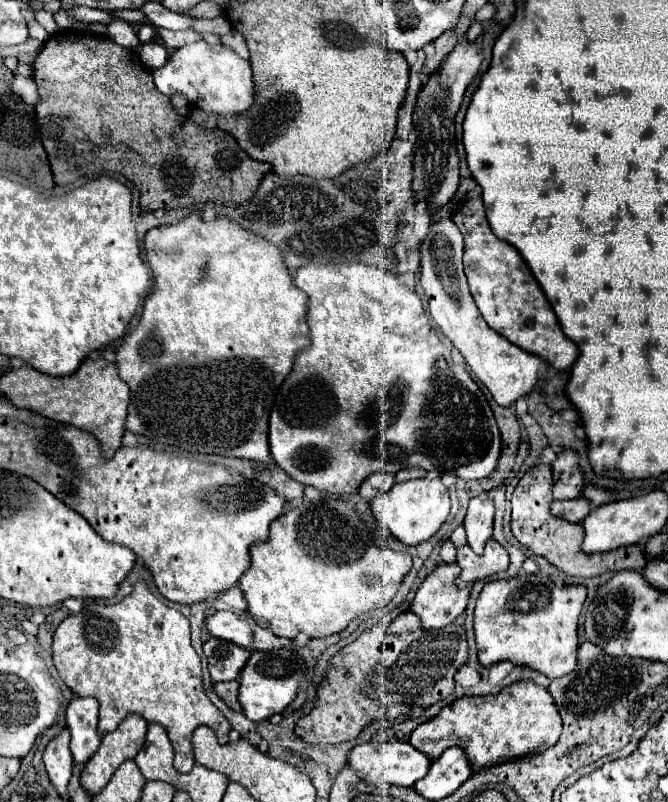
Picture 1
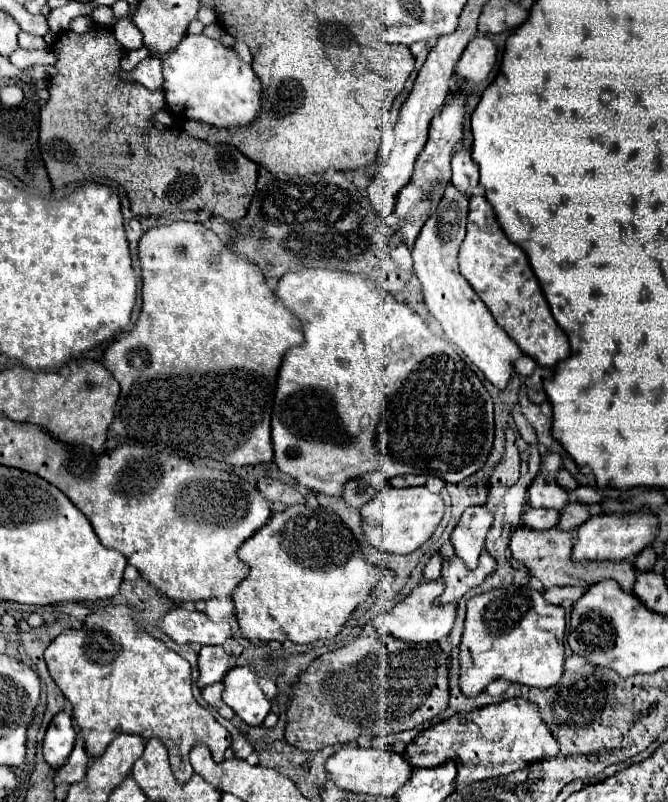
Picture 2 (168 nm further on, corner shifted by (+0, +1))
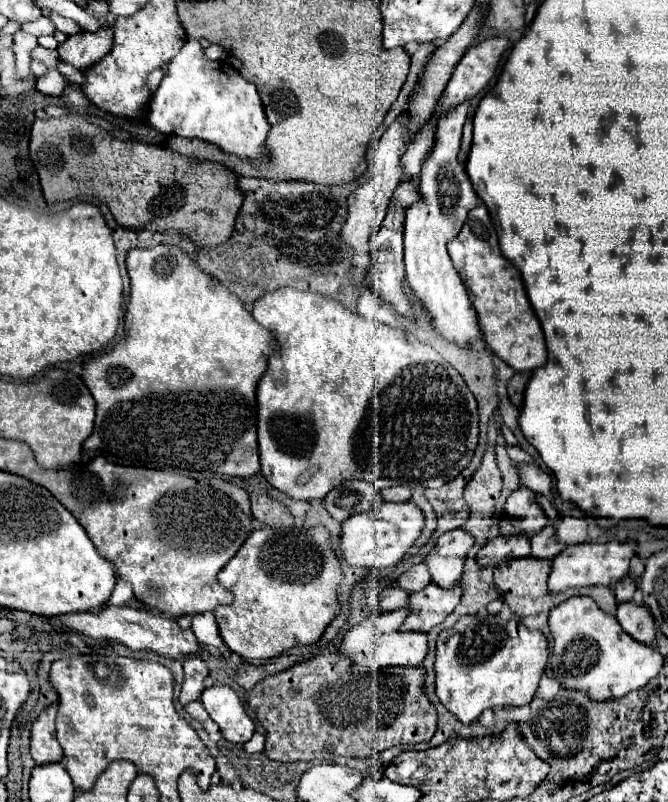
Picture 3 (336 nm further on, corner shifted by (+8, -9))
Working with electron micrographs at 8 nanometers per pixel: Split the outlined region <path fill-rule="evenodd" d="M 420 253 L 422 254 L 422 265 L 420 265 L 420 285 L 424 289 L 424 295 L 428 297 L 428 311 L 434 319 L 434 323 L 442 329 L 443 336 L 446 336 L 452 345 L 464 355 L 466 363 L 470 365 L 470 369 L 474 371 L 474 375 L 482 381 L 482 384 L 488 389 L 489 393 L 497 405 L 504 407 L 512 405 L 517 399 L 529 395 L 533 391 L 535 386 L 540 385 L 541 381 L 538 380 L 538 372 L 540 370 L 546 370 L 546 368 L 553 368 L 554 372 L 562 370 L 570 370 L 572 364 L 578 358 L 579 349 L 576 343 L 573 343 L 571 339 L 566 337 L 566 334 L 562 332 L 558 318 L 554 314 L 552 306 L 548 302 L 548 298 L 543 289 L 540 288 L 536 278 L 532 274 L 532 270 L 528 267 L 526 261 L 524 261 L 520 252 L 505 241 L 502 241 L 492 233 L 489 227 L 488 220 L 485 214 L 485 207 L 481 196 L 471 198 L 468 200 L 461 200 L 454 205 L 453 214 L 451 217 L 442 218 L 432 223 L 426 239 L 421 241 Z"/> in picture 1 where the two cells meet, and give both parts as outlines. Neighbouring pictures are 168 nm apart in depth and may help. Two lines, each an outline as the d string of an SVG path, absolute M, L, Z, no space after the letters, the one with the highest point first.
M481 196L458 201L451 219L464 237L464 274L484 321L510 343L543 359L554 372L570 370L578 358L578 346L562 332L546 294L520 252L492 233Z
M451 217L432 223L426 239L421 241L420 285L428 297L428 311L434 323L442 329L452 345L464 355L474 375L482 381L497 405L512 405L517 399L529 395L540 385L538 372L549 365L540 357L528 354L496 333L484 321L474 302L463 268L464 237Z

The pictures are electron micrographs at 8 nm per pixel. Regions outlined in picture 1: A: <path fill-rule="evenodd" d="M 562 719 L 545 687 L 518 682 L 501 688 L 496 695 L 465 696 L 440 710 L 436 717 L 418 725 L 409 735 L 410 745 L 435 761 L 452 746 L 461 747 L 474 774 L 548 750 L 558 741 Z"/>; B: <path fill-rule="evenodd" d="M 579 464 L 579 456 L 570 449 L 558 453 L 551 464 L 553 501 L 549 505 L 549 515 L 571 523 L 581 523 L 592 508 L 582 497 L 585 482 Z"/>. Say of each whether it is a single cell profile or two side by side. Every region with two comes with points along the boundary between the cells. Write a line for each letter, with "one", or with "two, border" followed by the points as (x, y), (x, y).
A: one
B: two, border (581, 496), (567, 499), (553, 500)

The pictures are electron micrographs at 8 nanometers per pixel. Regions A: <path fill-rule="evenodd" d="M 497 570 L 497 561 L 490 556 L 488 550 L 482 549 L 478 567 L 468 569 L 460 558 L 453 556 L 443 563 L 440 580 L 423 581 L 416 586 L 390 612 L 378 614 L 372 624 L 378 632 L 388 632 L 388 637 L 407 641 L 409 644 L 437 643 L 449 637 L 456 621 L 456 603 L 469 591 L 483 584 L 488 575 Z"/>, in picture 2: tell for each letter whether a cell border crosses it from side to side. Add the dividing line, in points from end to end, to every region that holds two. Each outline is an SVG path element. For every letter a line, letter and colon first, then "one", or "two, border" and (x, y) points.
A: two, border (440, 579), (443, 587), (435, 602), (455, 603)

